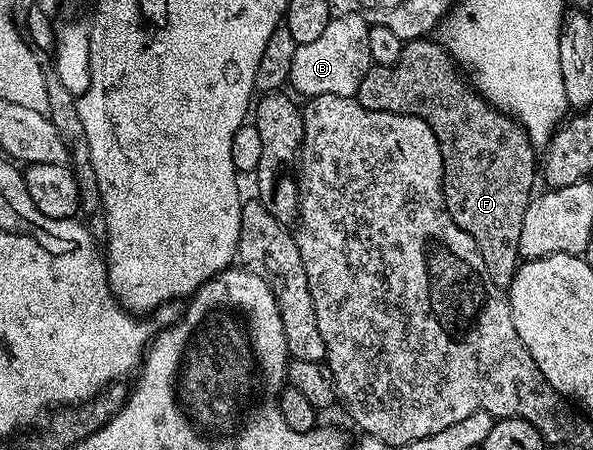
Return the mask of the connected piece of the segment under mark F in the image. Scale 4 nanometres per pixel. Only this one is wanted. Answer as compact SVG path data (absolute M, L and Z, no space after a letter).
M423 38L421 40L408 40L403 43L402 53L395 64L380 65L374 64L368 74L364 74L364 78L358 87L356 97L361 104L368 110L380 110L381 112L391 112L392 114L404 114L405 116L418 116L424 122L428 122L428 126L432 126L432 134L436 134L436 142L440 146L440 154L442 155L442 196L446 200L446 209L452 218L452 222L456 222L456 226L460 226L460 230L464 230L472 238L472 242L476 242L476 246L480 250L480 258L484 258L484 270L488 270L488 278L492 278L492 282L496 287L503 290L509 289L510 283L514 281L514 273L520 267L520 226L524 226L524 210L528 210L532 197L535 195L534 189L534 172L536 176L536 164L534 168L534 152L536 146L528 138L528 134L522 129L522 125L512 116L494 107L486 100L483 100L481 94L475 89L469 79L460 71L454 59L446 53L446 49L441 43L434 38Z

